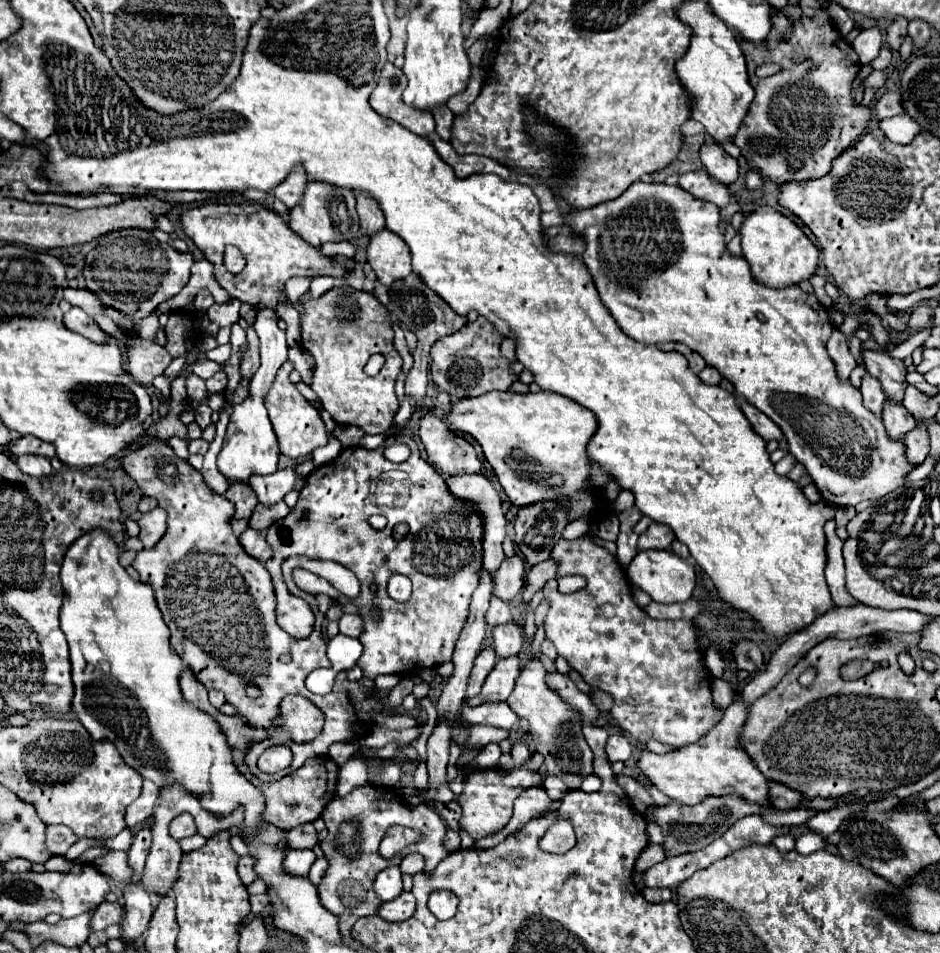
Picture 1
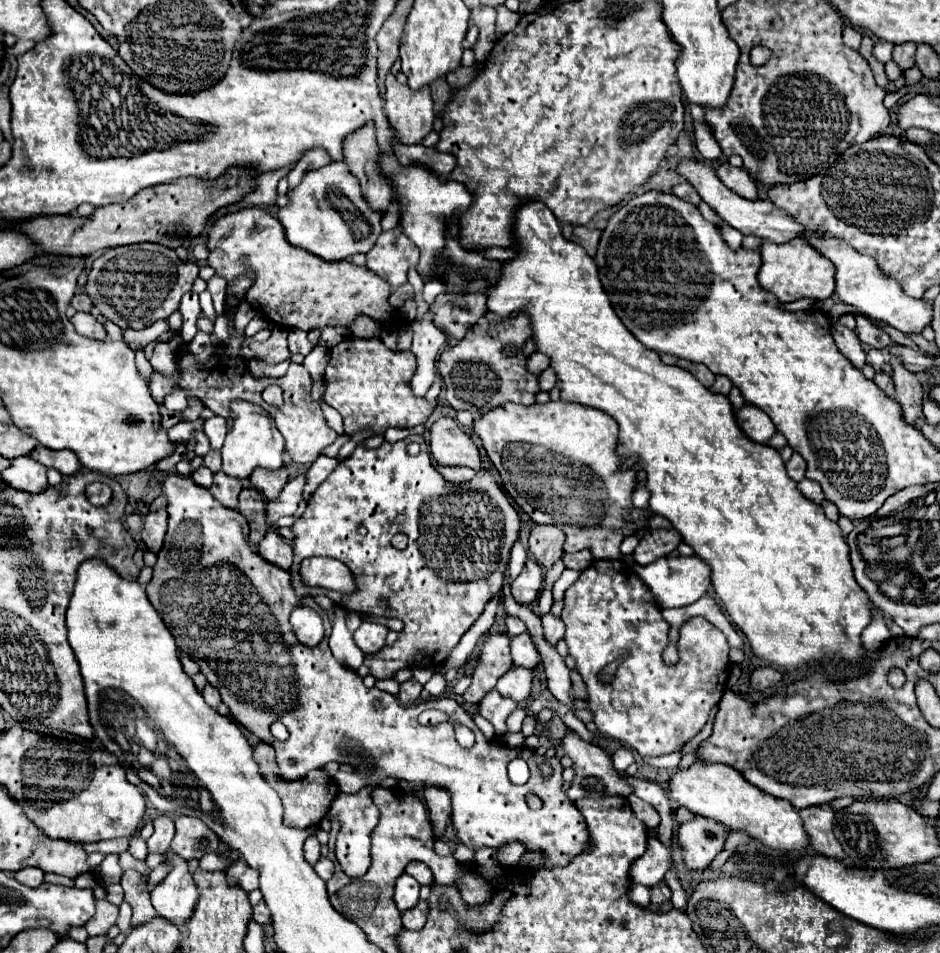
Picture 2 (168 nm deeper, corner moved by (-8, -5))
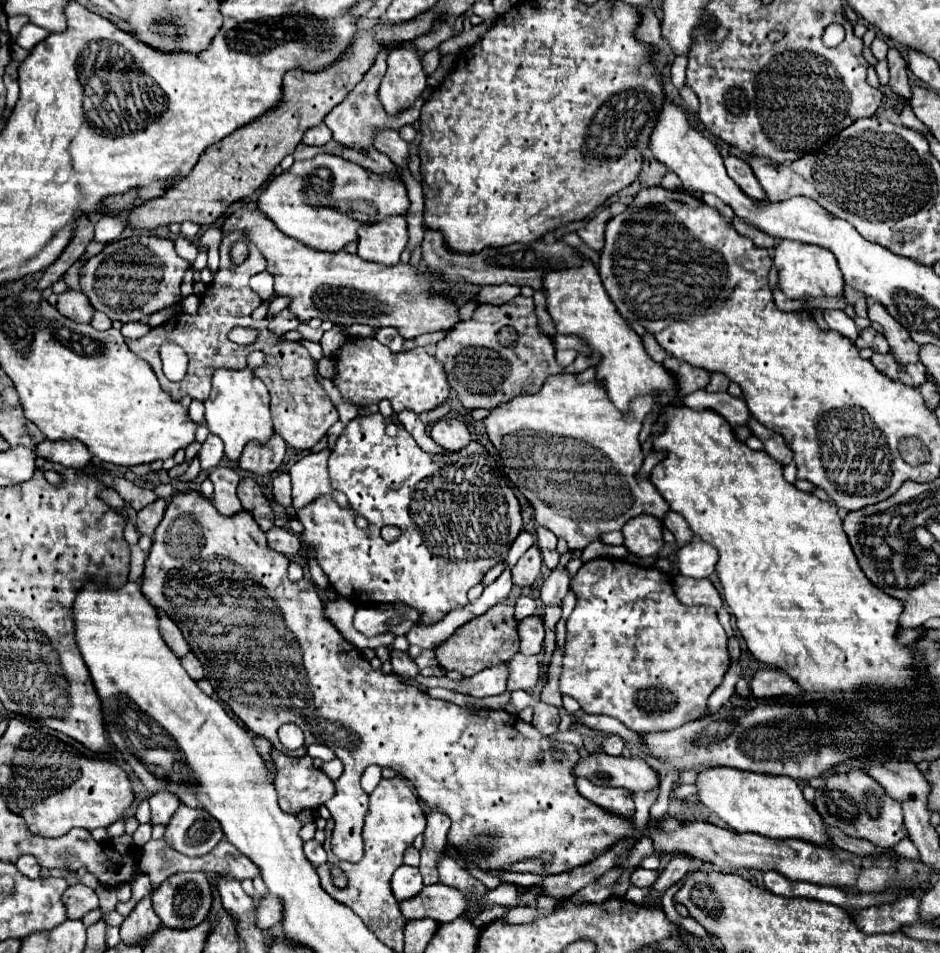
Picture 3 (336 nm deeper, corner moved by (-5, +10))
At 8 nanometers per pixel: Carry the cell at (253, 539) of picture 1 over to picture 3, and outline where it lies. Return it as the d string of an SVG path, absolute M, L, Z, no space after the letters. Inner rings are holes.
M273 527L269 529L267 533L267 545L273 549L273 551L279 551L287 557L293 557L299 553L301 549L301 537L283 529L283 527Z

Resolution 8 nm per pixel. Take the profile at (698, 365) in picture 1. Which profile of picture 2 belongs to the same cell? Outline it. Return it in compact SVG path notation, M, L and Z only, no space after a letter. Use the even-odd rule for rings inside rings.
M676 360L676 366L688 370L690 374L694 374L706 388L712 388L712 384L716 380L716 376L706 366L702 366L702 364L694 364L694 362L688 362L688 360Z

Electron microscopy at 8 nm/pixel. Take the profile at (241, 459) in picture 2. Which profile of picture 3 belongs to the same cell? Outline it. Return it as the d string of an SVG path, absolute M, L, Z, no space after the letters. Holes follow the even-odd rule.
M217 369L213 375L211 397L205 401L205 423L211 433L219 435L225 443L225 455L229 461L239 461L249 441L265 443L273 435L273 421L269 411L269 393L263 381L259 381L251 369L231 371Z

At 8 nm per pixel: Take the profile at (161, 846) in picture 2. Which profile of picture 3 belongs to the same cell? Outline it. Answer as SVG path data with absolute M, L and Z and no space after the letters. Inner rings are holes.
M157 791L149 797L151 805L151 825L167 825L181 801L169 791Z

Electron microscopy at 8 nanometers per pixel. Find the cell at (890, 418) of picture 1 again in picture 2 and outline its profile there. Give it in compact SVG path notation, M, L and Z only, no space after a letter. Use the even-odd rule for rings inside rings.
M892 358L892 378L896 384L896 400L902 404L904 420L908 420L912 426L922 426L922 402L924 402L924 390L920 380L914 372L904 368L904 362L900 358Z

